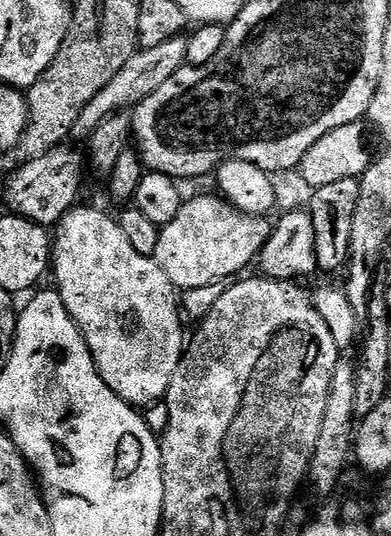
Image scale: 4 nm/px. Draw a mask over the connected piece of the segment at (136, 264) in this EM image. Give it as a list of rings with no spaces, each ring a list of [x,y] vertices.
[[[77,206],[64,215],[54,228],[52,245],[56,284],[72,321],[80,328],[86,346],[96,363],[98,374],[127,404],[149,406],[163,401],[170,390],[170,378],[178,370],[178,362],[184,356],[186,332],[180,325],[180,304],[176,301],[178,290],[166,278],[155,259],[138,254],[130,246],[119,223],[96,208]]]

